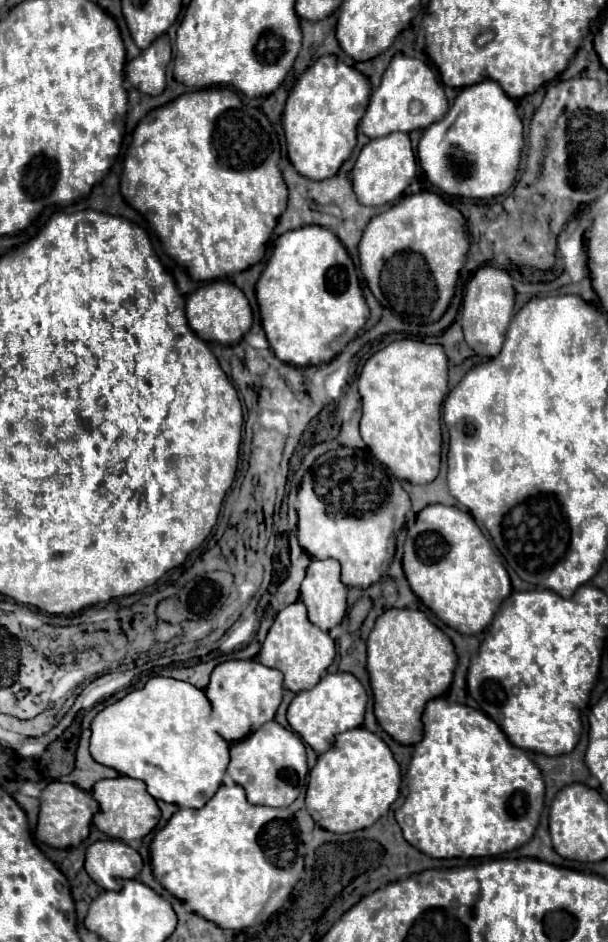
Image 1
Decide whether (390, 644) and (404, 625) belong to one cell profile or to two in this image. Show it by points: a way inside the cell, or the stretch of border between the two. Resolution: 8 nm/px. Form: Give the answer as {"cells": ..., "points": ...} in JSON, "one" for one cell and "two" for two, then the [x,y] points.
{"cells":"one","points":[[396,636]]}

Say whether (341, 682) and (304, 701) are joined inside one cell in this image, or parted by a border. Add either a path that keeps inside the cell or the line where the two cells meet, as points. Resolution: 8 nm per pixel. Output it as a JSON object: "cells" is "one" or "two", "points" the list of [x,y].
{"cells":"one","points":[[320,694],[307,709]]}

